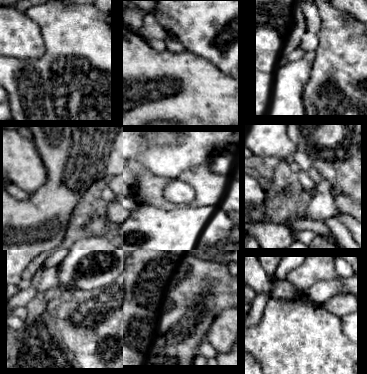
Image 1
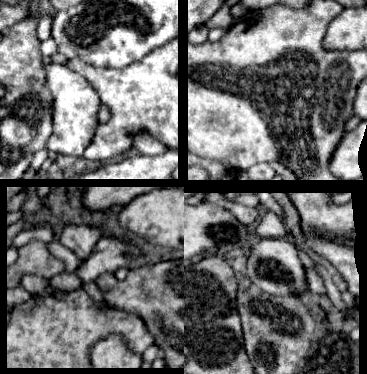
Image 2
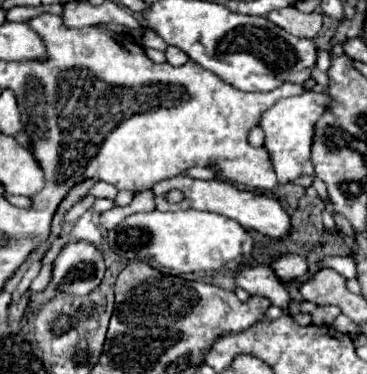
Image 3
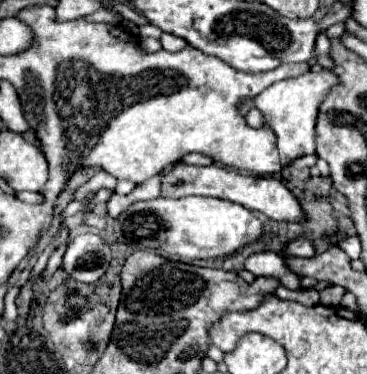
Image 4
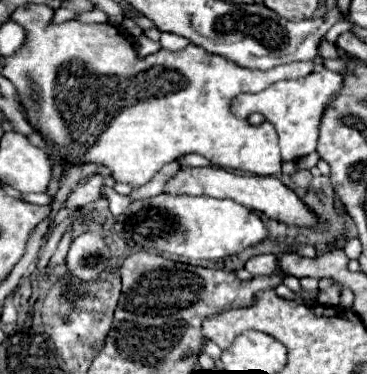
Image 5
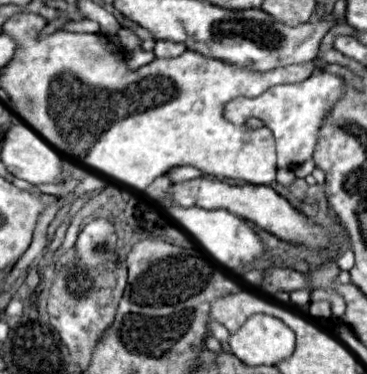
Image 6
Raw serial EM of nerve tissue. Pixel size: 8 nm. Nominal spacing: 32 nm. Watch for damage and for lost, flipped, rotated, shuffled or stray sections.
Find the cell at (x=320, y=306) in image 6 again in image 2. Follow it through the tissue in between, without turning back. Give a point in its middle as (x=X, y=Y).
(x=34, y=284)

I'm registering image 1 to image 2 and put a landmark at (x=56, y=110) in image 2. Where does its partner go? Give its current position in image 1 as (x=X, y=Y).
(x=303, y=104)

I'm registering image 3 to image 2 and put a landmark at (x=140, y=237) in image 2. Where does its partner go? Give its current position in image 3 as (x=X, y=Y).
(x=226, y=260)

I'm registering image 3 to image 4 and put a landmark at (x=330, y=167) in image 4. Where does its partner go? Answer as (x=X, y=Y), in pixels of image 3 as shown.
(x=328, y=188)

